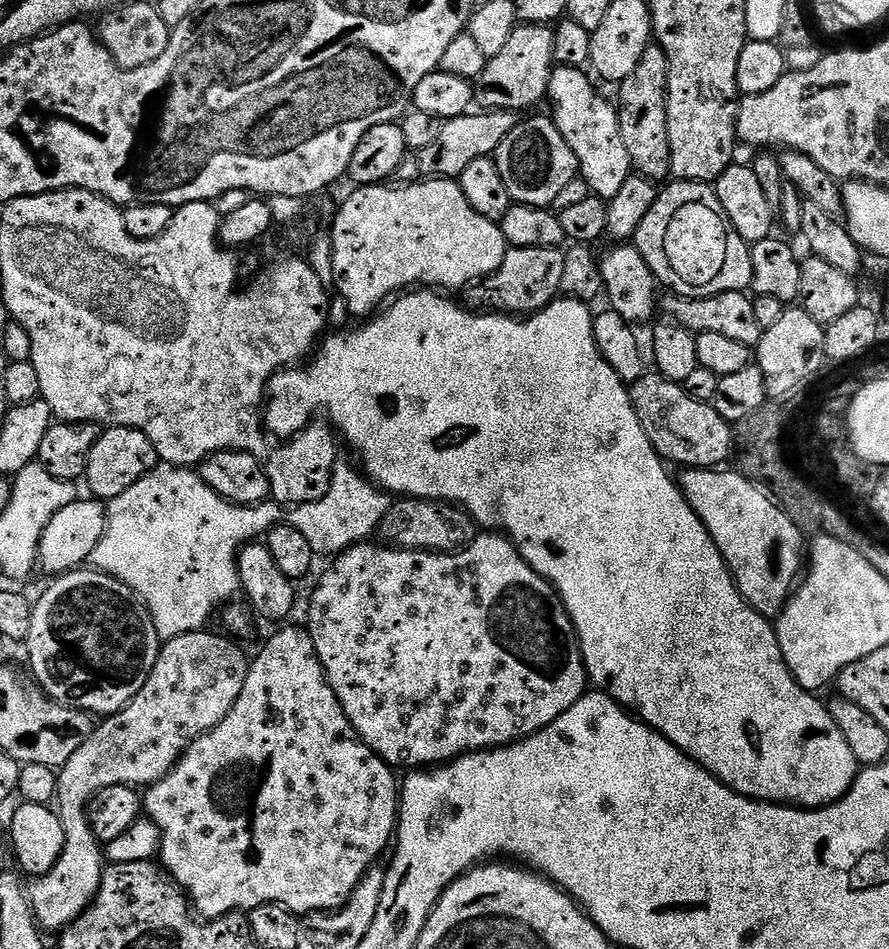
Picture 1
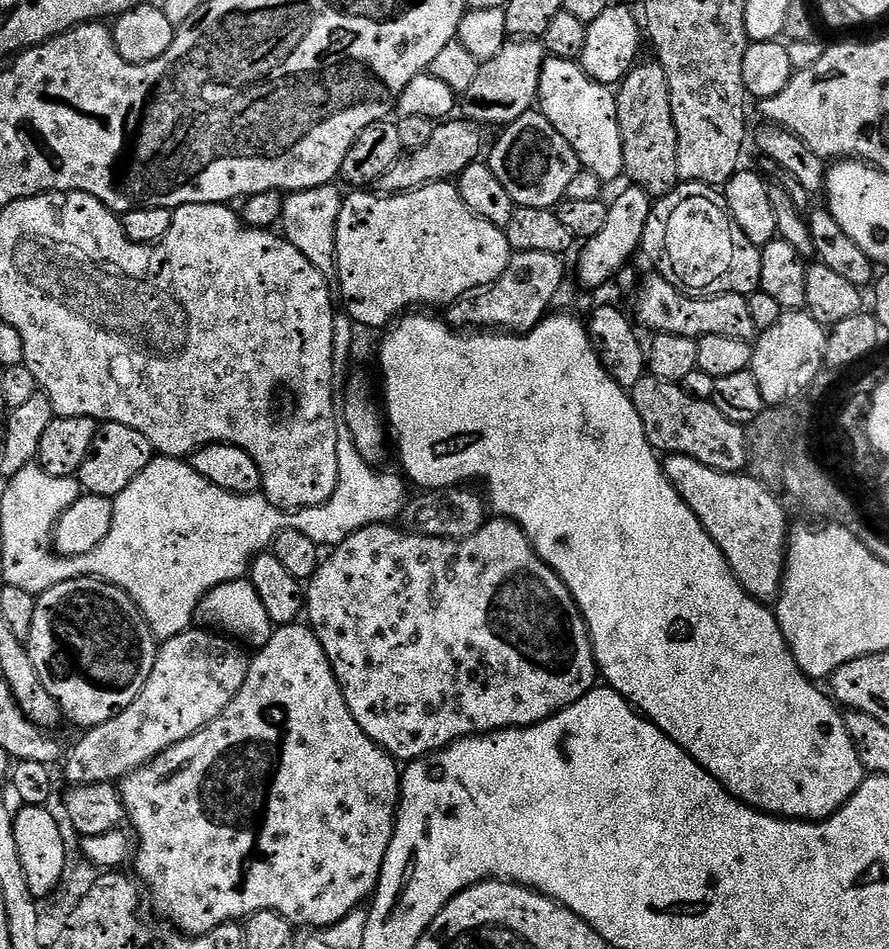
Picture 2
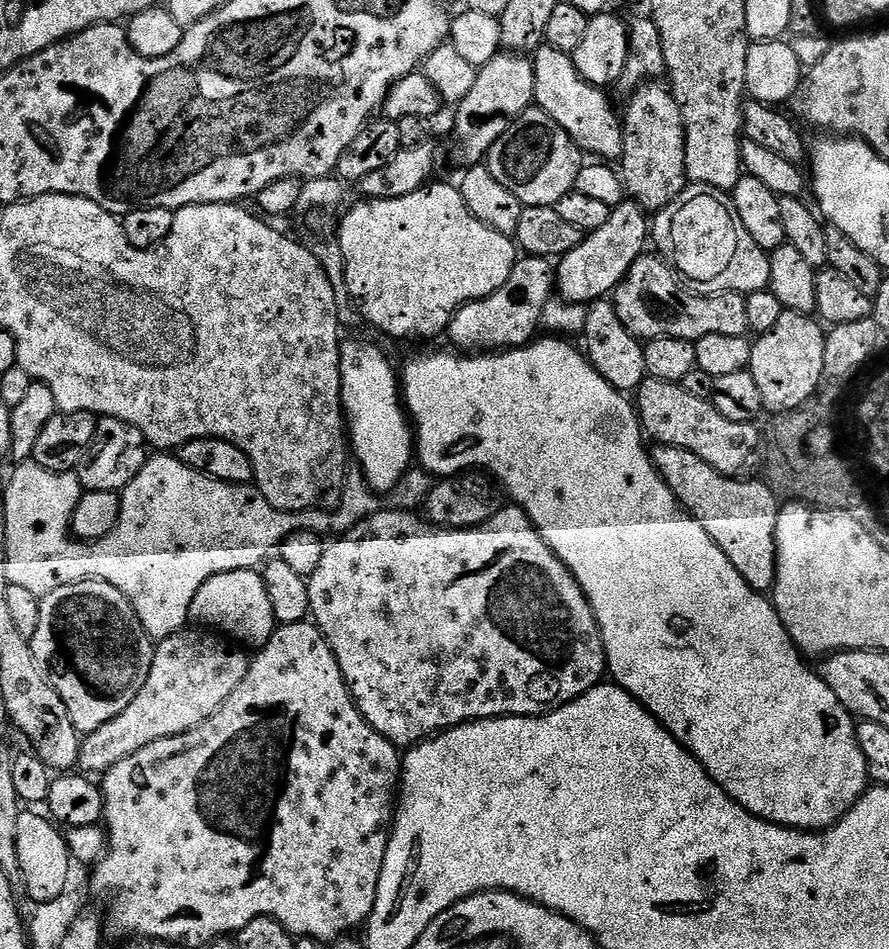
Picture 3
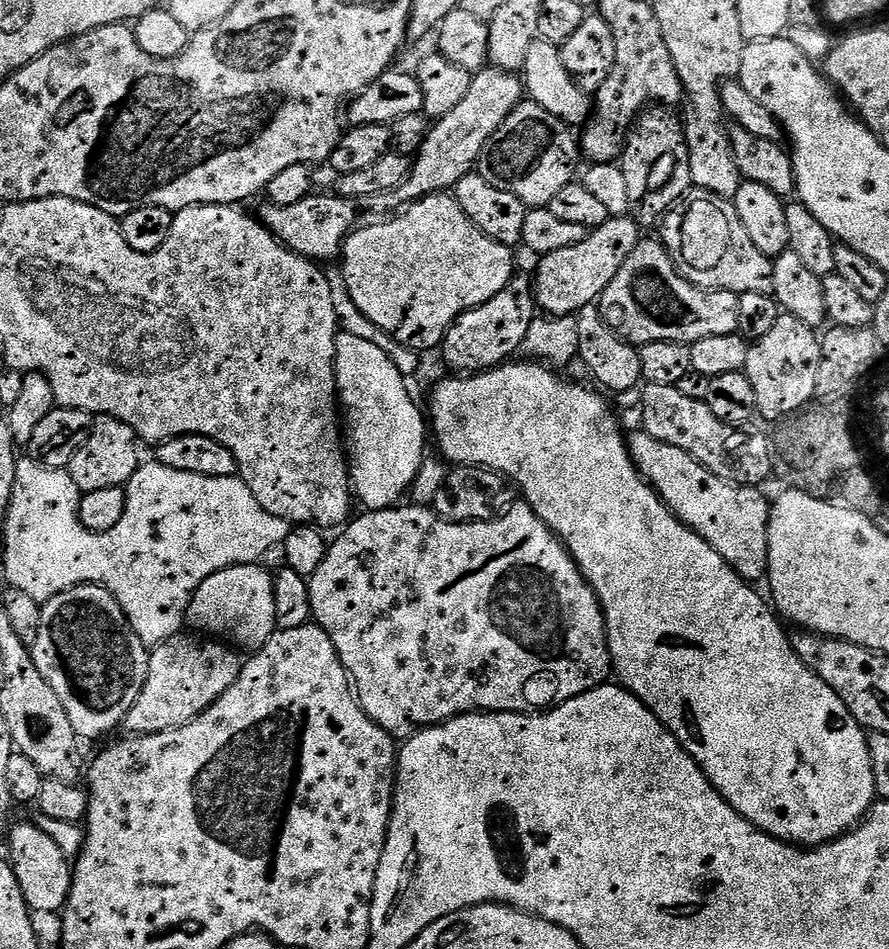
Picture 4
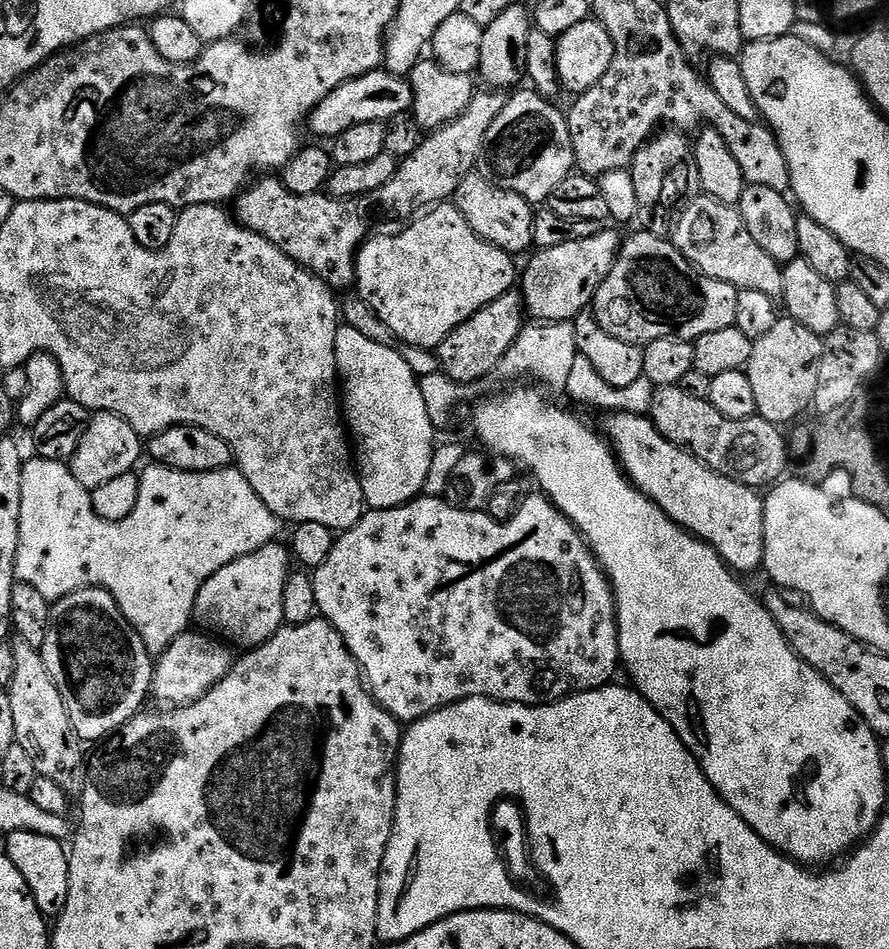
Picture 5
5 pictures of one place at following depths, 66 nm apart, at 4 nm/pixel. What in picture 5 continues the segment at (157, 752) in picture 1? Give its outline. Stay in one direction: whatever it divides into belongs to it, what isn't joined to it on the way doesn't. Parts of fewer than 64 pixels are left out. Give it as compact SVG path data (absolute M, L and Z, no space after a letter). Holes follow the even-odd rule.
M200 630L183 632L166 651L159 653L152 673L151 695L157 696L164 706L183 706L201 700L226 674L234 663L233 649L211 634Z

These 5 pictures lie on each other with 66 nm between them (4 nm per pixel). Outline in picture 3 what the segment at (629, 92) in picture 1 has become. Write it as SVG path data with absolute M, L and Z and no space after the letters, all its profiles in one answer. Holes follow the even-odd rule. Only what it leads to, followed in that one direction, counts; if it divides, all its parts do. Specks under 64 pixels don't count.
M652 78L641 84L631 93L632 101L629 102L628 109L624 114L622 112L624 153L618 164L622 169L622 179L627 195L649 214L661 212L667 204L674 202L674 198L678 198L678 194L682 194L682 190L690 183L686 170L686 142L684 141L682 110L676 99L672 97L671 91L665 85L663 88L660 83L659 79Z

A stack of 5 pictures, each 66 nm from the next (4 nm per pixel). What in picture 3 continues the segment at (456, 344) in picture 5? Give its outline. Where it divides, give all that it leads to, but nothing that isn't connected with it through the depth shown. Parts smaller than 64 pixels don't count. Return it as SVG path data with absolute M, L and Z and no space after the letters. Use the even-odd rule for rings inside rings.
M525 255L517 259L514 270L510 270L510 278L506 278L506 283L494 290L494 294L470 302L456 311L456 317L448 324L447 339L452 339L457 344L455 347L460 350L507 350L521 347L539 333L536 331L541 331L543 310L548 300L553 299L555 288L556 268L553 261L547 256Z

